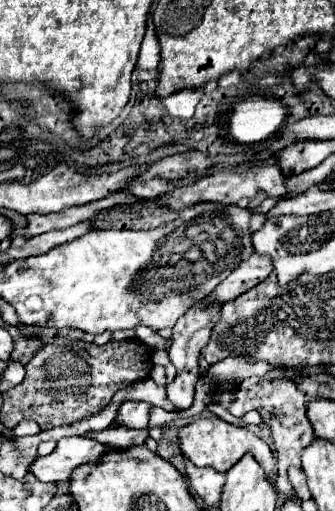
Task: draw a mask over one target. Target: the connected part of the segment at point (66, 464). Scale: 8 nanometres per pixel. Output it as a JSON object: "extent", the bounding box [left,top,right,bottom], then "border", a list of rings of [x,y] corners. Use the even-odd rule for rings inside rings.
{"extent":[30,437,108,483],"border":[[[66,437],[58,441],[56,449],[50,455],[38,457],[32,463],[30,471],[36,479],[46,483],[68,481],[76,467],[84,463],[96,463],[104,453],[108,453],[108,449],[108,445],[102,445],[88,437]]]}

